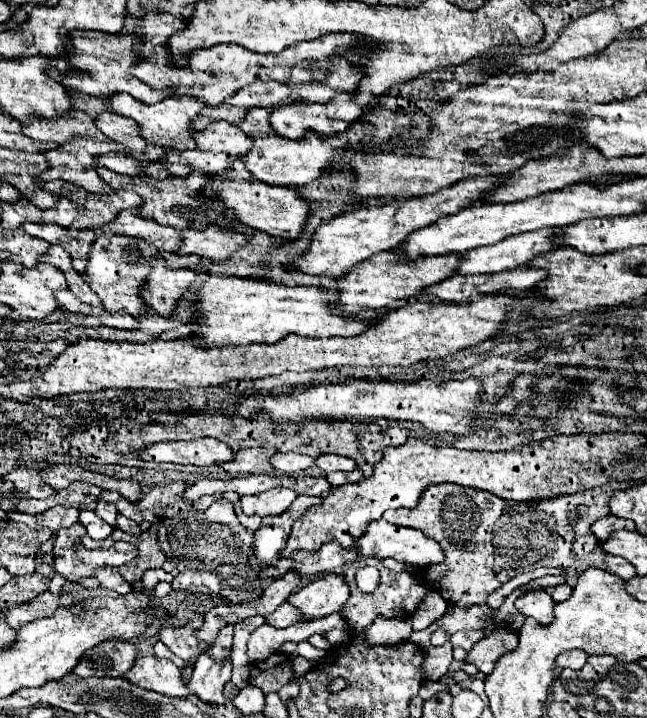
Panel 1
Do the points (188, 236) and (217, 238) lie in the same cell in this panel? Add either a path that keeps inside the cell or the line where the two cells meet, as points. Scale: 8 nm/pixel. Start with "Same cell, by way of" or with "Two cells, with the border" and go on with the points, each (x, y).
Same cell, by way of (217, 244)

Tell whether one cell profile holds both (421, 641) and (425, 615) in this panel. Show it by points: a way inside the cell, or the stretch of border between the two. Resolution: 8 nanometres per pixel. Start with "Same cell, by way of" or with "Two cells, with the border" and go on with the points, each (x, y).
Two cells, with the border (414, 631), (425, 630), (433, 623), (437, 622)

